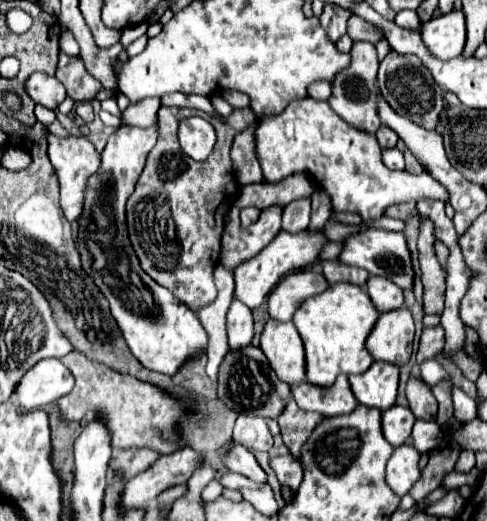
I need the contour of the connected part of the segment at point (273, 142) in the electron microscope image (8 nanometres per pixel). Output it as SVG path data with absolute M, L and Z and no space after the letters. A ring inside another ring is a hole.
M314 98L292 100L278 116L264 116L256 126L256 156L266 182L280 182L292 174L306 172L330 196L334 212L356 212L362 220L380 218L384 210L398 202L418 202L420 198L448 200L448 190L426 172L414 176L396 172L382 164L380 144L374 134L362 132L338 118L328 102Z

